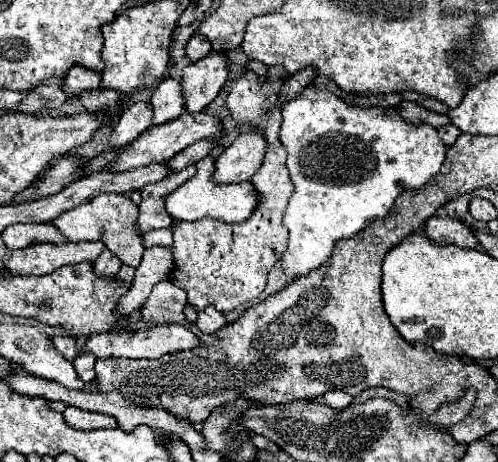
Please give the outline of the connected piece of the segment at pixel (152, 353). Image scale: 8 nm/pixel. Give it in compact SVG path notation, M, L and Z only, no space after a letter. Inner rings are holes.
M163 325L163 327L153 327L153 329L139 329L139 331L125 331L125 333L101 333L93 335L87 339L83 351L93 351L97 357L107 359L107 357L129 357L129 359L159 359L161 355L175 353L175 351L185 351L191 347L201 345L199 337L193 335L187 327L183 325Z

